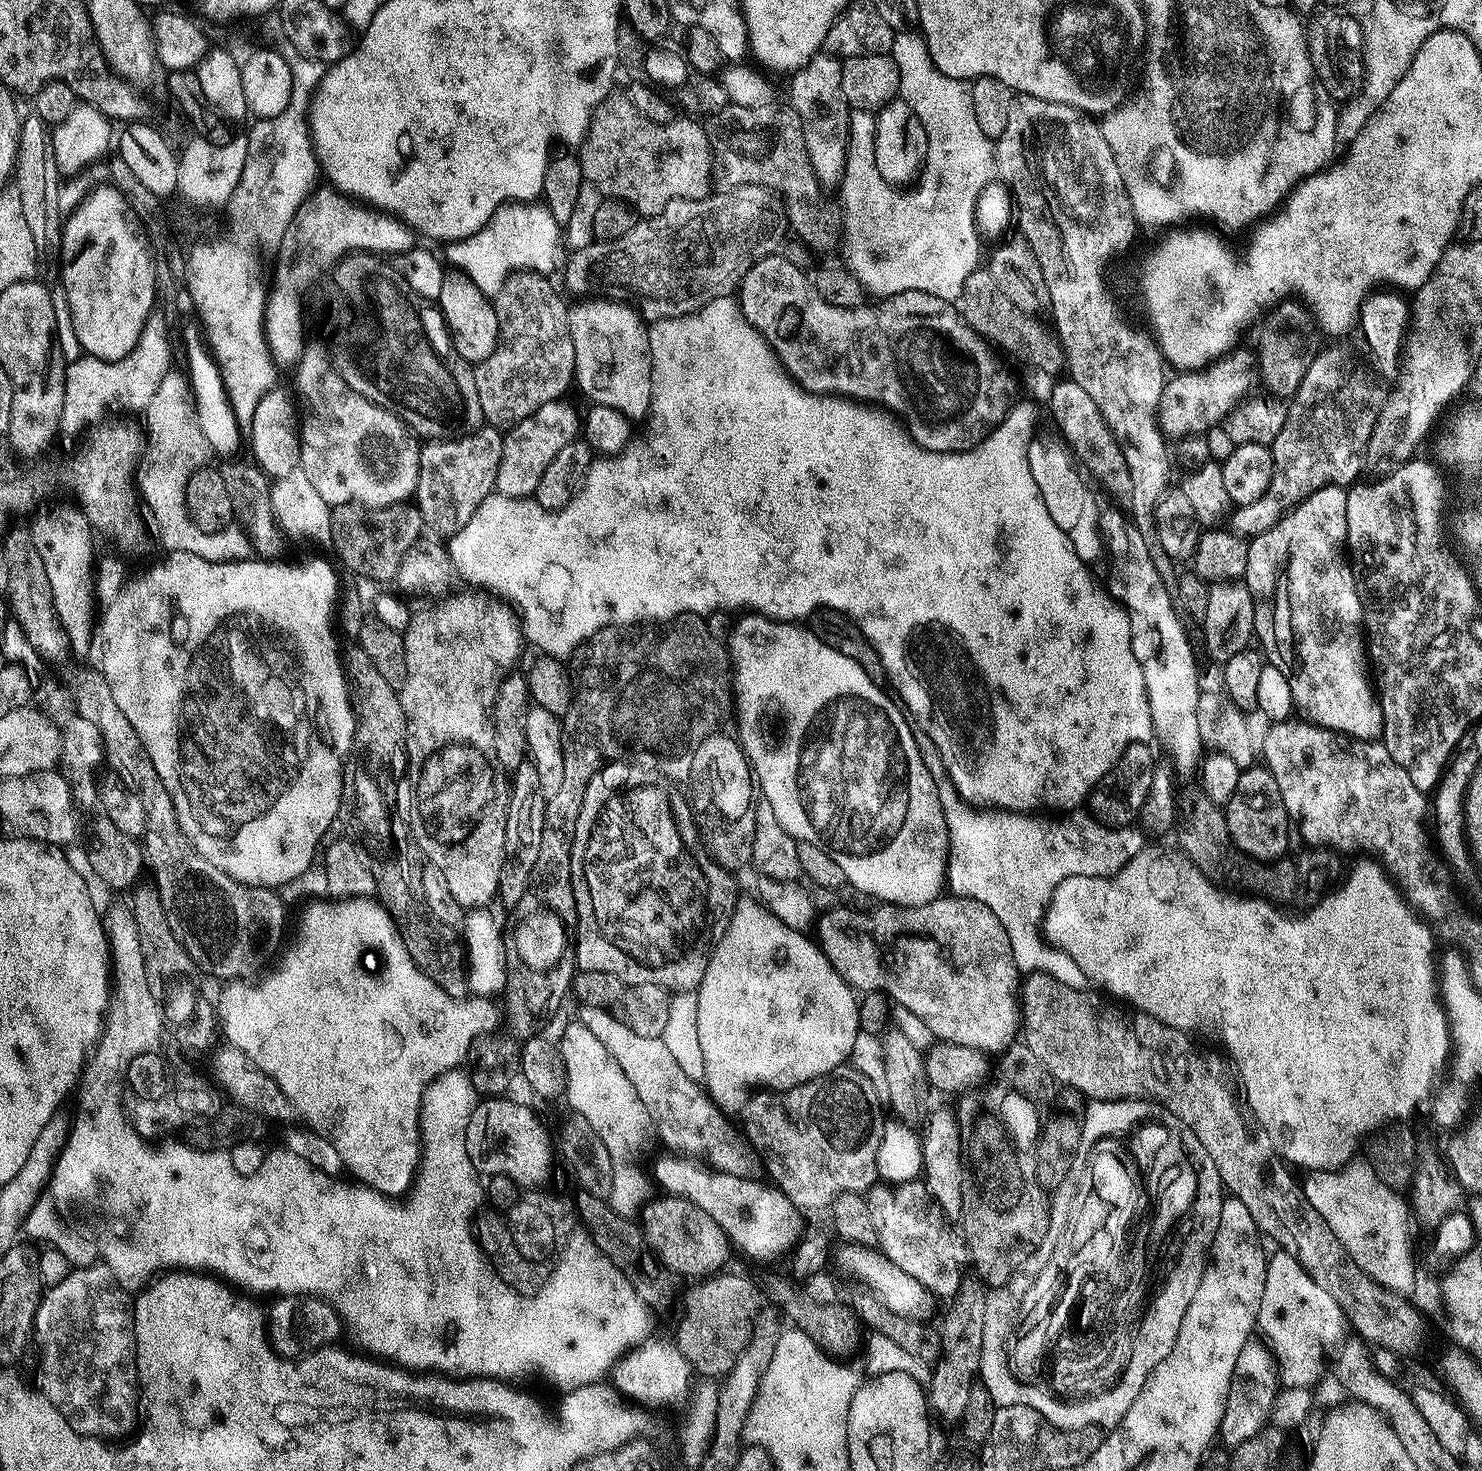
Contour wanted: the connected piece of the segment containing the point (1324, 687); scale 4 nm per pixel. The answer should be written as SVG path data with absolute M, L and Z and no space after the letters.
M1331 484L1330 486L1318 490L1314 495L1308 496L1307 499L1303 501L1296 509L1293 509L1288 515L1284 516L1283 519L1278 521L1273 528L1266 530L1261 534L1261 536L1251 537L1249 543L1249 561L1246 564L1246 570L1243 576L1272 576L1270 574L1270 564L1266 558L1276 558L1276 546L1278 546L1278 552L1292 552L1294 548L1292 546L1298 546L1302 542L1302 546L1312 546L1312 550L1316 552L1322 544L1324 544L1324 576L1300 576L1300 590L1302 590L1302 604L1300 604L1300 598L1294 598L1294 610L1300 614L1304 614L1304 626L1300 626L1300 618L1294 622L1296 626L1296 636L1298 636L1298 641L1300 641L1300 657L1303 660L1303 665L1300 665L1300 676L1296 680L1296 694L1292 697L1293 705L1298 709L1299 715L1303 719L1317 724L1319 728L1329 728L1332 732L1340 732L1344 736L1350 736L1354 740L1370 740L1373 742L1379 741L1384 735L1384 715L1380 709L1380 702L1377 693L1374 691L1373 685L1370 683L1370 668L1368 676L1368 668L1364 665L1364 660L1366 661L1366 629L1364 627L1364 603L1360 601L1360 590L1356 587L1356 574L1350 563L1349 557L1346 555L1346 545L1348 543L1348 522L1346 520L1346 498L1348 497L1349 489L1347 487Z

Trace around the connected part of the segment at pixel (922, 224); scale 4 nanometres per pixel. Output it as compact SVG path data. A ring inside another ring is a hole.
M905 31L902 36L902 48L903 44L903 63L912 64L906 68L906 88L907 91L909 88L912 92L920 92L918 111L928 135L928 153L924 156L922 175L916 184L916 192L911 197L894 196L888 187L884 187L878 198L878 210L872 216L850 214L846 243L850 258L846 261L846 267L860 279L869 293L873 292L876 280L868 274L868 270L884 268L884 297L906 290L936 292L940 280L944 280L945 293L953 291L952 293L958 294L964 288L966 278L970 278L975 268L981 267L982 264L982 236L977 229L976 200L982 194L983 188L997 175L996 150L993 141L989 140L986 134L982 134L982 126L978 126L978 114L974 114L971 87L963 79L947 76L942 68L937 68L936 61L928 52L928 42L919 31ZM868 228L878 236L871 238L872 234Z

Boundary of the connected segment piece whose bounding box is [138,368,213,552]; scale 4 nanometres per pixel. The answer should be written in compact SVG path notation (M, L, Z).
M178 368L168 371L166 376L159 383L158 390L150 402L145 405L146 424L149 430L149 438L152 444L149 456L150 462L146 466L144 478L138 482L141 497L150 506L157 524L160 526L160 538L166 546L167 551L180 552L180 544L192 544L192 540L212 540L212 531L202 531L194 526L193 520L188 516L185 508L185 488L190 478L198 469L207 465L210 449L197 422L197 412L194 406L194 399L190 390L190 381L187 375Z

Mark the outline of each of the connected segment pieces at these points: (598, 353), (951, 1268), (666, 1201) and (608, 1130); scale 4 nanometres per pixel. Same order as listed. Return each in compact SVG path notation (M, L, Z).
M588 300L585 304L572 304L570 334L574 338L576 362L575 383L589 396L592 404L614 406L627 413L634 422L643 421L652 406L652 353L649 347L649 329L644 320L628 304L615 304L612 300Z
M919 1179L907 1180L904 1183L893 1184L888 1182L877 1182L868 1189L866 1193L866 1199L868 1205L870 1206L870 1218L874 1218L874 1230L876 1231L879 1250L887 1255L890 1261L894 1262L894 1266L901 1273L903 1273L903 1275L905 1272L905 1274L909 1276L909 1278L907 1278L909 1281L915 1282L921 1288L928 1288L929 1291L935 1293L937 1297L942 1298L942 1296L946 1296L946 1298L952 1298L958 1290L961 1278L966 1273L966 1267L964 1267L964 1263L969 1263L970 1251L963 1235L958 1234L957 1229L955 1232L955 1230L952 1229L950 1225L948 1225L951 1224L949 1217L944 1215L943 1209L939 1207L936 1200L933 1199L931 1193L928 1192L927 1184L921 1182Z
M671 1194L658 1201L649 1203L643 1213L642 1227L644 1237L653 1251L660 1257L661 1263L670 1272L684 1276L700 1276L698 1278L708 1278L719 1273L720 1268L734 1253L733 1245L730 1243L728 1235L714 1222L702 1206L684 1199L683 1196L673 1196Z
M579 1020L569 1021L565 1025L564 1033L560 1037L560 1049L563 1054L563 1060L567 1066L567 1090L565 1092L566 1101L571 1105L570 1108L582 1114L586 1118L594 1132L602 1138L606 1145L606 1150L610 1151L611 1164L614 1170L614 1177L611 1178L611 1194L609 1196L609 1205L613 1211L620 1216L630 1218L643 1209L643 1206L651 1199L652 1186L644 1169L635 1168L632 1163L636 1160L636 1155L645 1146L646 1142L652 1137L652 1123L649 1118L649 1111L646 1110L642 1100L638 1098L638 1092L634 1084L630 1082L625 1071L622 1070L617 1060L606 1050L590 1028Z

